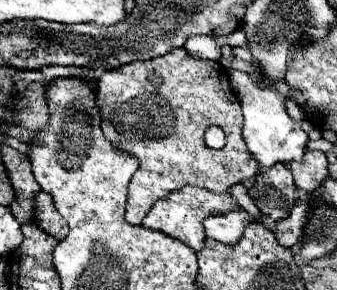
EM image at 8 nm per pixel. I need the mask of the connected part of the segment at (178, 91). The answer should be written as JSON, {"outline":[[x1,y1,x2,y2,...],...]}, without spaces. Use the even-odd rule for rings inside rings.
{"outline":[[172,48,160,58,106,70,98,80,96,102,102,114,104,136,140,160,140,168,128,188,126,220,130,224,142,224,156,200,184,186,198,186,222,194,232,184,256,176,258,166,248,156,242,140,240,102,230,88,228,70,220,62,196,60,184,48],[144,126,160,126,162,136,150,138],[208,126,224,130,226,146,222,150,206,146,204,132]]}

